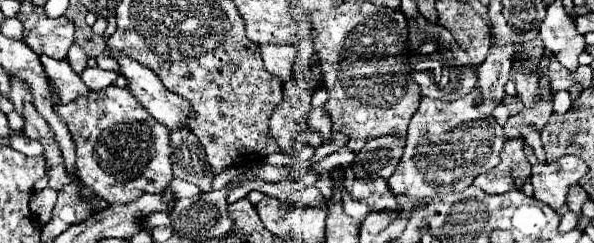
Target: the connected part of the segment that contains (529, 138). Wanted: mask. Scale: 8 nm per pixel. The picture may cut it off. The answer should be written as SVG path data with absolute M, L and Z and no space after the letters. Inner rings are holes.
M524 127L524 143L526 143L526 145L530 145L530 147L536 151L538 161L546 163L544 147L542 147L542 143L540 143L540 133L538 133L536 129L532 129L532 127Z

